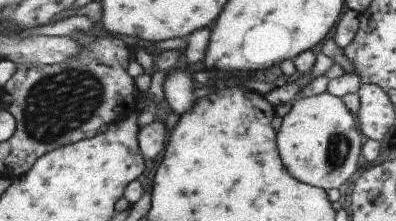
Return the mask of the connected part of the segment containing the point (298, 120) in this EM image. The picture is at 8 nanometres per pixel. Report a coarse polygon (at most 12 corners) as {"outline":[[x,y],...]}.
{"outline":[[341,97],[292,105],[278,131],[291,175],[329,191],[357,169]]}

